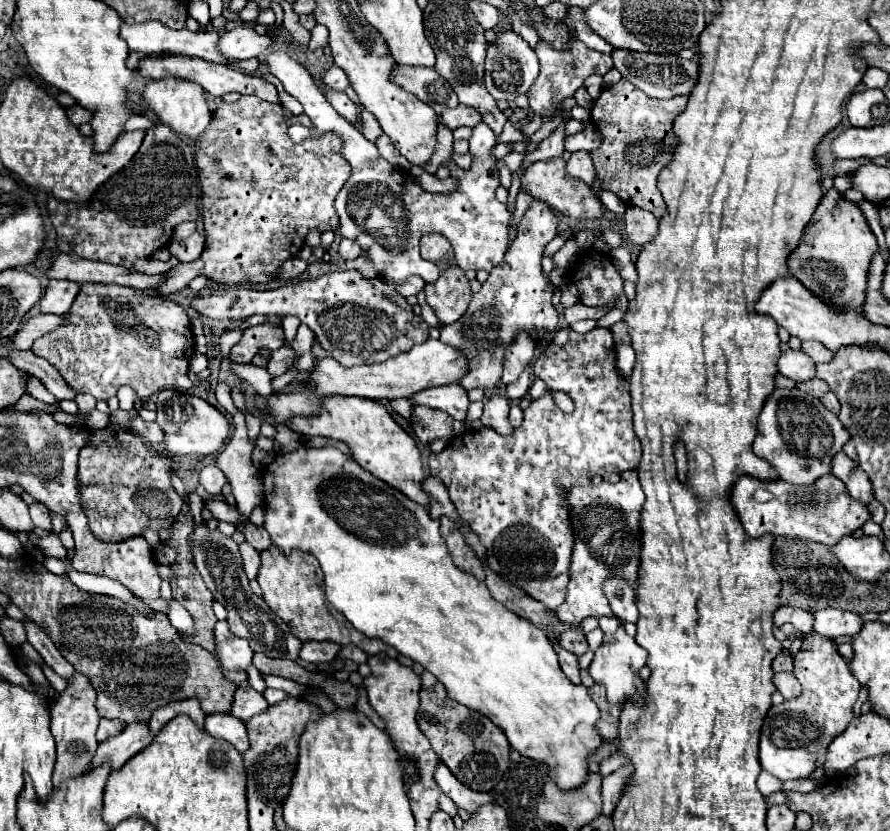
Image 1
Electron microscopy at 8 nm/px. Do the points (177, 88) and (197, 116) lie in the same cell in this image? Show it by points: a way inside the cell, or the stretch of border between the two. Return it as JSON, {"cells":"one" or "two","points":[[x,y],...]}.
{"cells":"one","points":[[196,96]]}

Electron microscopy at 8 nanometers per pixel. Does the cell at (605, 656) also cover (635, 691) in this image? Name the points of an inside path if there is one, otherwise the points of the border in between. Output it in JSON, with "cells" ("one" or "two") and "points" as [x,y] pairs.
{"cells":"one","points":[[617,674]]}

